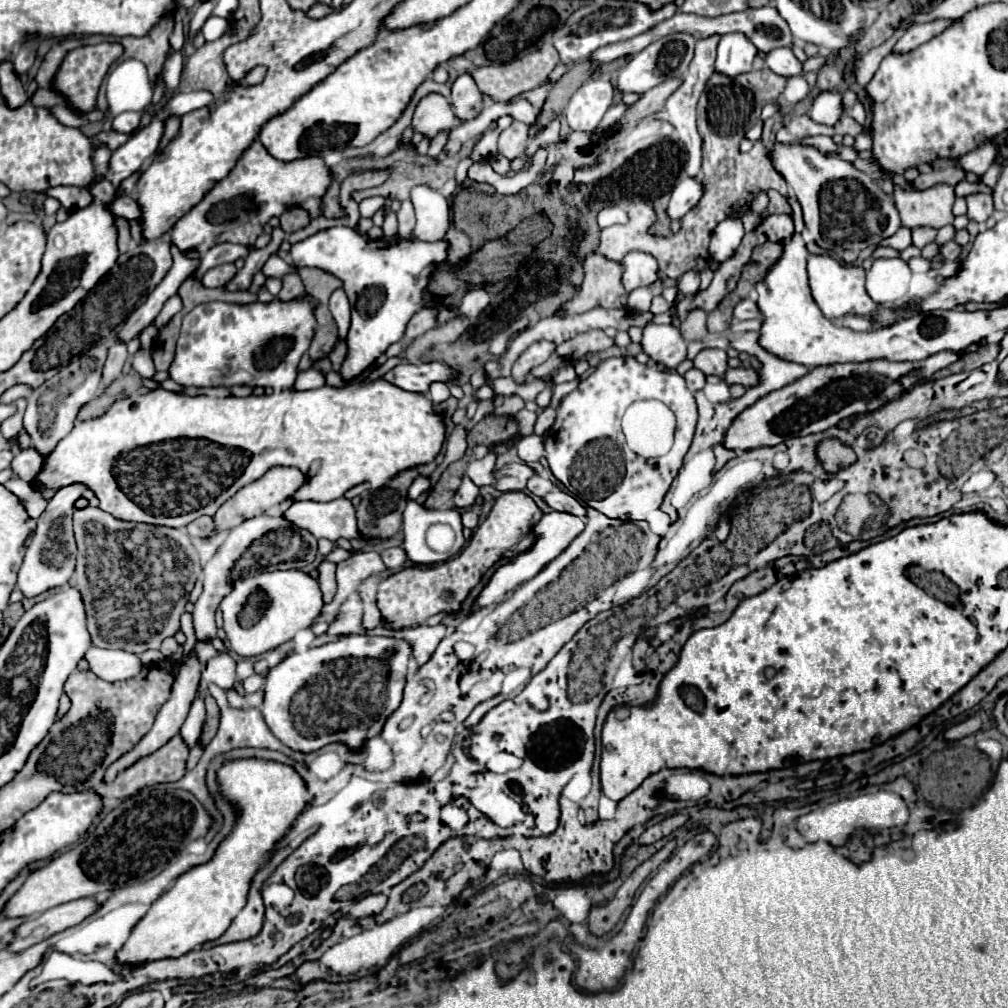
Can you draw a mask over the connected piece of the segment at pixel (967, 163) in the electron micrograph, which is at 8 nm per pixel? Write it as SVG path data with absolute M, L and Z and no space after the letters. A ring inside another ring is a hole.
M987 142L977 150L961 156L959 164L965 172L975 172L977 176L983 176L989 170L989 166L997 160L997 156L999 156L999 146L995 142Z

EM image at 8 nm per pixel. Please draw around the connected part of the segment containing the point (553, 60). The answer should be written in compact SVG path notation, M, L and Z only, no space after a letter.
M541 44L539 50L535 52L527 52L519 58L515 58L513 62L509 64L499 64L499 66L483 66L483 68L477 68L471 76L473 80L477 82L479 90L483 94L487 94L493 102L499 102L499 100L509 100L521 92L527 92L531 88L535 88L537 84L541 84L549 72L559 64L559 54L555 52L555 46L553 44Z

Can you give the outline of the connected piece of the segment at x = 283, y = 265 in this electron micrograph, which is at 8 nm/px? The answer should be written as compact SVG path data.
M273 254L267 262L265 262L265 266L263 266L263 274L267 276L267 278L281 278L281 276L285 276L285 274L289 274L293 268L287 264L287 262L283 262L277 254Z

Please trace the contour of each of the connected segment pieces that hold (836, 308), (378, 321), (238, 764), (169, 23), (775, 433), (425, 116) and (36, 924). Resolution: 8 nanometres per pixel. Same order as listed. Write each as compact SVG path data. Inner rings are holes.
M809 256L807 272L809 272L809 286L811 286L813 300L827 318L843 316L845 312L855 312L861 316L873 316L879 326L887 326L887 324L893 324L899 314L903 314L903 316L917 314L915 308L895 312L891 308L883 308L883 306L875 304L869 298L869 294L865 292L865 270L859 266L843 266L837 260L833 260L831 256Z
M335 226L291 246L295 266L313 266L331 272L343 282L351 304L351 328L347 334L347 358L341 368L343 380L359 376L393 342L403 338L407 322L423 308L423 290L439 266L447 262L447 240L421 242L417 238L367 240L353 228Z
M257 758L227 762L219 768L217 778L221 794L239 806L235 830L221 842L211 862L195 866L179 876L173 888L157 898L137 922L127 942L117 952L117 956L131 968L163 958L179 958L209 940L217 940L245 906L253 874L265 864L275 850L275 844L295 824L311 798L301 776L291 766L279 762Z
M167 16L147 36L143 36L143 38L125 36L125 38L115 38L115 42L123 44L123 48L125 48L123 60L127 60L127 58L141 60L149 70L151 82L157 82L157 78L163 70L163 62L171 48L169 46L171 32L173 32L173 18Z
M939 352L921 362L889 362L871 360L863 364L831 364L817 366L797 382L775 390L753 406L743 410L725 436L725 446L731 450L753 450L759 446L775 446L787 438L807 436L837 426L843 418L859 416L881 408L895 400L901 392L913 388L917 382L931 378L937 370L947 368L959 360L955 352Z
M429 94L415 108L411 128L415 132L421 132L425 138L433 140L437 132L449 130L453 124L455 124L455 116L447 98L443 98L441 94Z
M79 898L69 904L55 906L37 918L25 920L17 928L17 932L9 944L9 950L19 952L29 946L35 946L53 934L59 934L71 926L77 926L85 918L93 916L99 908L101 908L101 904L95 898Z

